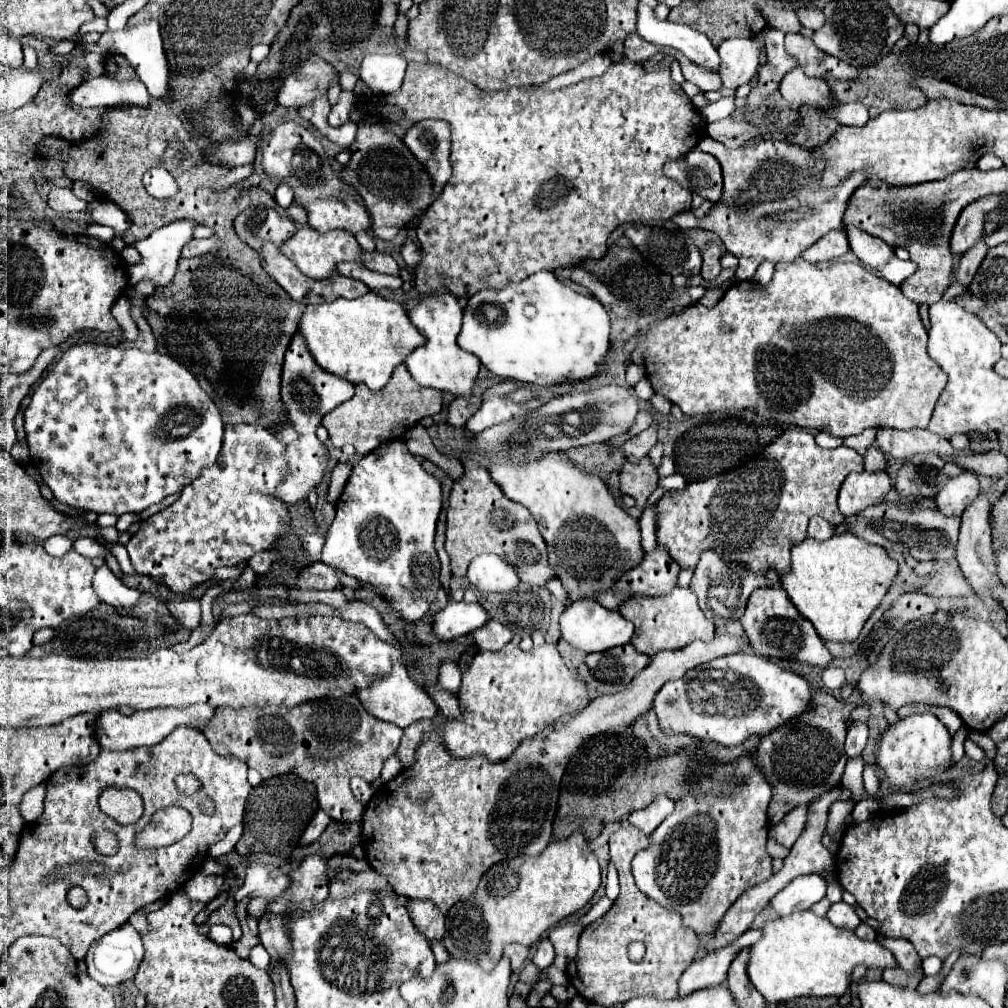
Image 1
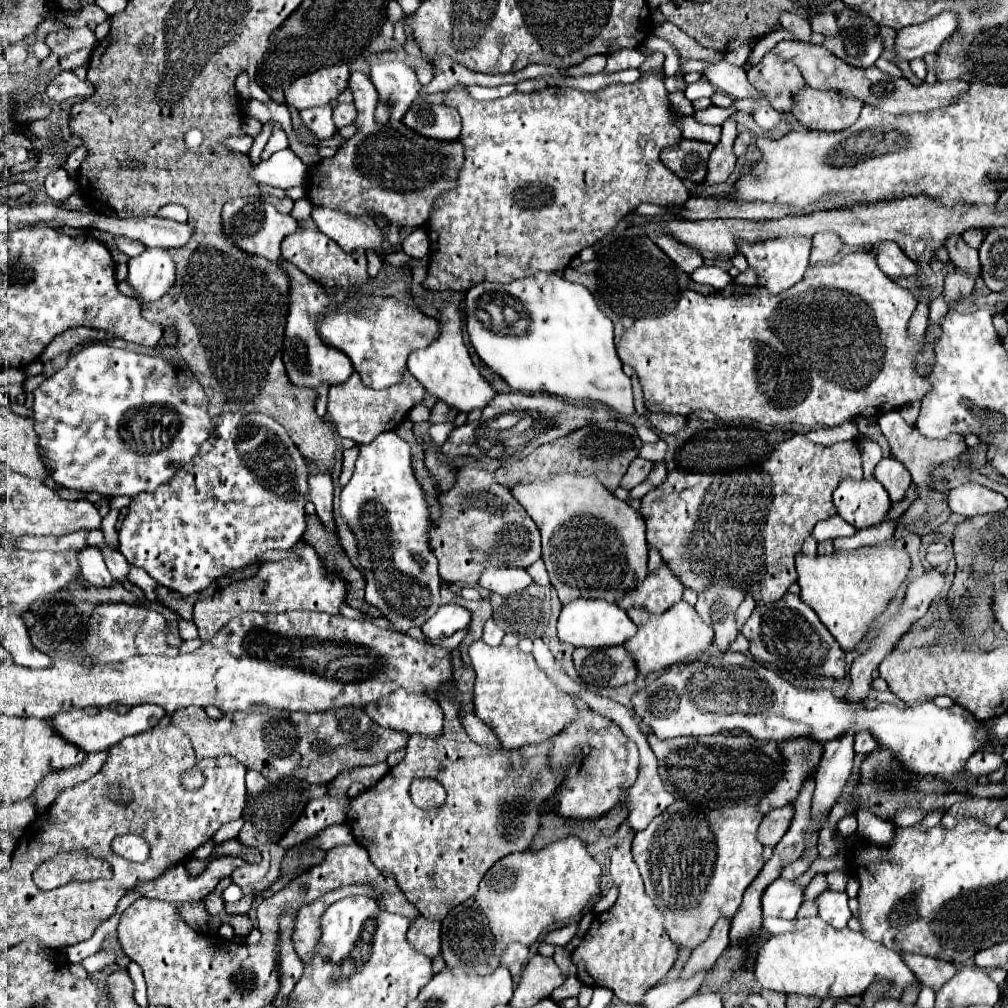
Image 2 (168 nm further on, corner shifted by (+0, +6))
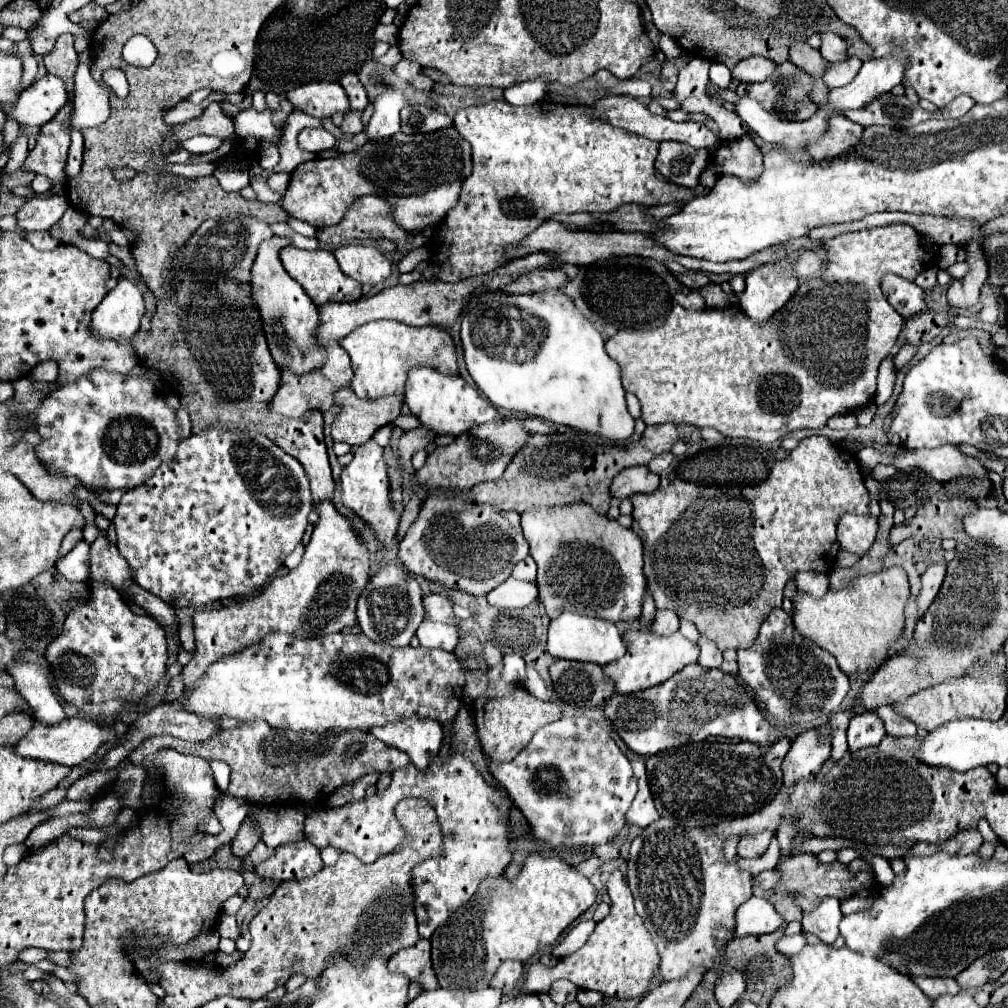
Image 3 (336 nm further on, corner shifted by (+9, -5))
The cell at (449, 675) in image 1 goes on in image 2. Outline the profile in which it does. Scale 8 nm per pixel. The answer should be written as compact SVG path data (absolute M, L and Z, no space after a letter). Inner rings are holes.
M454 697L438 699L444 711L444 731L438 737L410 735L406 745L406 757L392 767L374 787L362 795L350 799L346 823L352 827L356 843L366 847L372 865L386 877L394 877L402 893L416 909L430 921L442 921L450 909L464 903L478 891L480 877L502 857L530 849L534 835L540 829L542 805L562 783L562 771L552 769L550 749L556 737L550 737L538 745L526 745L516 751L488 749L474 743L464 731L458 719L460 703ZM418 777L432 777L442 783L448 799L438 809L418 809L412 805L408 787Z

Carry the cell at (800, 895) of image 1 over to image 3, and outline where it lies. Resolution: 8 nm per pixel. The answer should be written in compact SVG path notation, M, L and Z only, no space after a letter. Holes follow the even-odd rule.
M751 896L737 908L735 914L735 936L769 934L783 928L783 918L777 914L773 904L765 898Z

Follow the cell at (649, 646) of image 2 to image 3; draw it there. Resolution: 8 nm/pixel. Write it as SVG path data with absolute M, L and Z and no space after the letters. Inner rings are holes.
M627 630L623 634L623 642L627 646L625 656L603 666L605 676L615 682L617 694L631 694L631 692L653 688L653 686L665 682L667 678L671 678L673 674L677 674L679 670L683 670L687 664L697 662L697 658L699 658L699 646L689 642L687 638L683 638L681 632L677 632L673 636L657 636L657 634L645 632L645 630Z

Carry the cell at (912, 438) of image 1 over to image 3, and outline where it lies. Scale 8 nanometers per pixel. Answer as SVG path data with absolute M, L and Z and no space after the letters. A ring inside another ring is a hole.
M951 444L941 446L941 448L935 448L935 450L905 450L903 456L897 456L897 454L891 454L891 452L877 452L873 448L861 448L857 452L857 458L859 458L861 466L869 466L869 468L877 466L879 462L891 464L897 470L913 470L913 468L919 468L919 470L923 470L925 474L929 474L931 478L935 478L939 482L949 482L953 478L967 478L967 476L975 476L975 478L987 476L987 468L977 458L965 456L963 452L959 452L957 446L951 446Z

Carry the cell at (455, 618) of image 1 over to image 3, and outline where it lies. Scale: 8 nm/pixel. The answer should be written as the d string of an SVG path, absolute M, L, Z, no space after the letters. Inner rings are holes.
M423 620L421 626L417 628L417 638L421 646L425 648L441 648L447 652L453 652L453 648L459 642L459 634L453 626L433 622L433 620Z

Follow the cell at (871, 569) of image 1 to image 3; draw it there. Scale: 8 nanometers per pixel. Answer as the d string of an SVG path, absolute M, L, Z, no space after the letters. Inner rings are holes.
M885 568L879 574L853 580L851 586L839 592L829 590L823 598L813 598L805 592L797 592L793 622L803 638L833 654L845 674L867 672L875 668L879 660L891 658L889 650L893 642L903 634L903 610L907 600L909 582L905 570Z

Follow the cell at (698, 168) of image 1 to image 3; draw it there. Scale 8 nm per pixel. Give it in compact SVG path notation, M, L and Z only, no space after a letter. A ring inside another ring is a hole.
M661 142L655 168L665 180L685 188L695 188L707 162L709 150L705 148L697 150L681 142Z

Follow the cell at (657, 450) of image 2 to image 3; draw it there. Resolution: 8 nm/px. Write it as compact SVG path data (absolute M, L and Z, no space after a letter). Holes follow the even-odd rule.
M665 452L665 454L661 454L661 456L655 456L647 466L649 466L649 470L651 470L651 472L661 474L663 470L667 470L667 468L669 468L669 464L671 464L673 460L675 460L675 454Z

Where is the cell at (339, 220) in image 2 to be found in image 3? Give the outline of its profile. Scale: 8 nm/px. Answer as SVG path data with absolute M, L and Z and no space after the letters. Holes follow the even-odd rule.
M347 244L347 248L337 248L335 258L341 270L361 284L379 284L389 278L391 262L373 246Z

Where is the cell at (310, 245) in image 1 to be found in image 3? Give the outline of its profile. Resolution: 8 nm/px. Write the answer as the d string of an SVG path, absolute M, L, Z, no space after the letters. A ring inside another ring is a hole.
M287 246L281 252L281 262L289 272L289 276L303 286L307 296L317 306L327 302L355 302L361 298L361 284L357 284L357 280L349 280L349 276L341 272L337 258L327 250L309 252L309 250L299 250L295 246Z

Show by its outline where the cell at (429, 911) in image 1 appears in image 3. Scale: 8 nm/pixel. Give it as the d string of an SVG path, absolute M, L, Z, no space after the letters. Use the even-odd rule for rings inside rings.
M421 938L415 946L409 946L391 956L387 962L389 970L395 974L409 976L411 982L417 982L421 990L435 990L439 988L435 972L431 968L431 944L429 940Z

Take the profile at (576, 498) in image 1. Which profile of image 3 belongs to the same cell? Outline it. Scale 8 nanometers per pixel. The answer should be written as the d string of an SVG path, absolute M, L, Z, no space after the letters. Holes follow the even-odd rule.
M581 502L563 508L539 508L537 512L525 512L521 514L521 524L525 540L529 542L529 554L539 566L539 600L545 606L549 618L557 618L565 610L609 622L633 622L641 616L645 596L643 546L633 530L619 526L617 520L609 520Z

